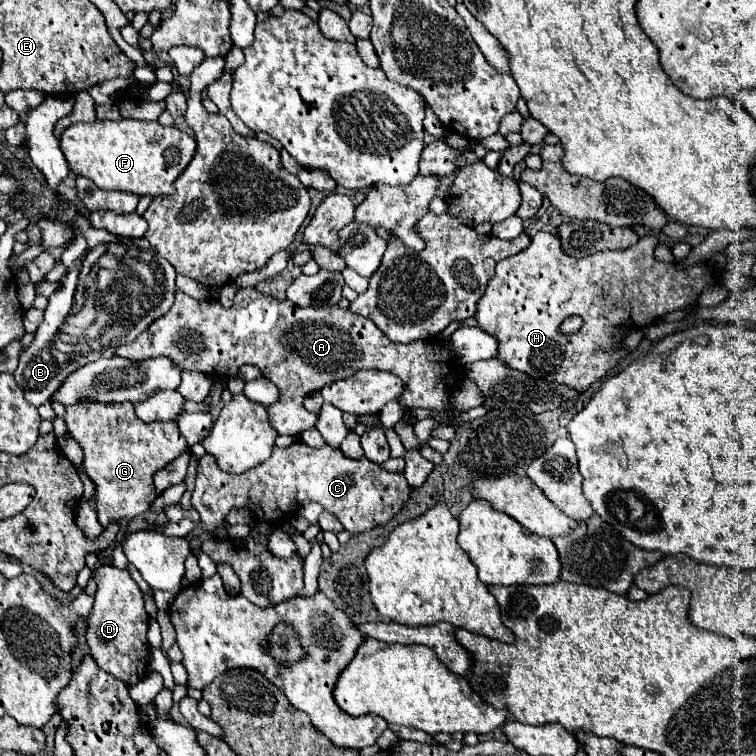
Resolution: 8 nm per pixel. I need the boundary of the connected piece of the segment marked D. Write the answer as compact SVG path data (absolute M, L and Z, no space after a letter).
M103 565L95 571L95 607L93 615L87 619L87 643L91 655L99 667L103 667L113 677L127 685L135 685L145 677L149 665L151 647L147 643L147 621L145 599L137 583L131 579L127 569L117 569L115 565Z

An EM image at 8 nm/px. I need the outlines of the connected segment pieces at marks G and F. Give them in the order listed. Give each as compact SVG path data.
M83 403L77 407L67 407L65 423L85 453L87 475L97 483L97 519L103 527L107 527L113 521L121 523L129 521L149 511L149 503L157 497L157 493L153 491L153 475L161 471L167 463L171 463L175 457L189 451L189 445L185 443L185 439L181 439L175 421L143 423L141 419L137 419L131 403L119 403L119 405Z
M119 119L119 121L93 121L73 123L61 135L61 151L75 175L89 177L99 189L105 191L129 191L135 195L173 195L173 181L189 165L195 153L195 139L175 125L161 125L159 121Z

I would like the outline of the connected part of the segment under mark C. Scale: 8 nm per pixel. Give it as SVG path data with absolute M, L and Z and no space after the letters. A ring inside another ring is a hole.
M293 443L287 449L275 447L273 455L265 463L249 469L243 475L221 471L215 457L207 453L199 459L197 481L191 499L193 507L201 515L201 523L169 522L157 530L166 536L178 537L185 537L195 527L201 527L209 533L217 525L225 523L225 517L231 509L249 509L257 521L279 529L281 523L293 517L305 501L313 501L333 513L343 523L343 527L355 535L387 523L405 505L409 495L411 489L403 473L387 473L369 459L349 459L341 453L341 449L333 449L329 445L311 447L305 443Z

